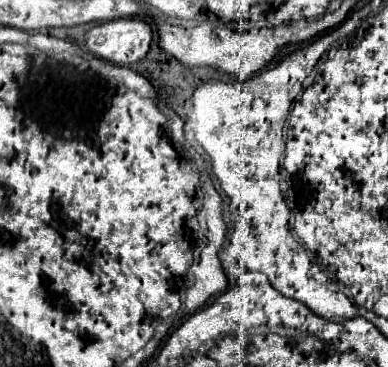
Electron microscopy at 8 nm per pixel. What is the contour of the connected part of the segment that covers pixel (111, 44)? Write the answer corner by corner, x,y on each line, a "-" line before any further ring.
116,19
100,23
86,33
88,49
116,65
140,61
150,51
150,43
152,29
142,19

